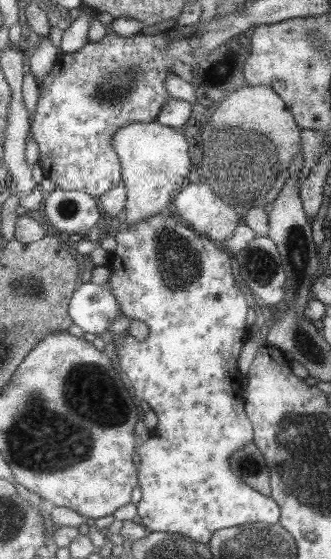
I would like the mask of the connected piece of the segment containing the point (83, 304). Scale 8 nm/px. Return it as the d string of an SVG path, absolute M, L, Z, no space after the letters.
M109 281L104 286L84 283L69 300L69 317L84 333L105 333L110 321L120 315L120 307L110 292Z

